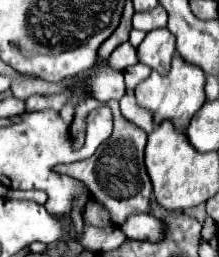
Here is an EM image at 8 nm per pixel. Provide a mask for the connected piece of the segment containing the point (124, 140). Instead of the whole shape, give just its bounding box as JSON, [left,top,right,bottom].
[65,100,151,226]

